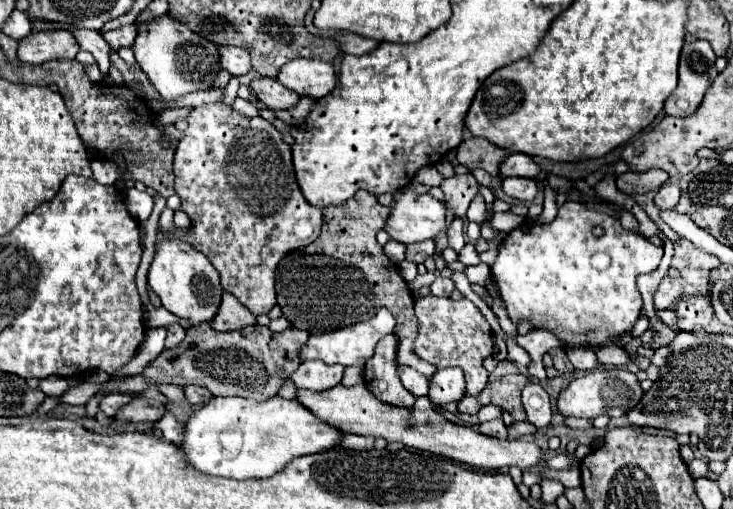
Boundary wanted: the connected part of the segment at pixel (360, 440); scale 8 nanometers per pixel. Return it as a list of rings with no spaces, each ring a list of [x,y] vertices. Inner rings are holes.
[[[344,434],[342,444],[344,448],[352,448],[352,450],[370,450],[374,444],[372,436],[356,436],[356,434]]]

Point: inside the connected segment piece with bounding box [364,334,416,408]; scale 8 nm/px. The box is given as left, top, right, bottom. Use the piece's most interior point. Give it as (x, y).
(380, 375)

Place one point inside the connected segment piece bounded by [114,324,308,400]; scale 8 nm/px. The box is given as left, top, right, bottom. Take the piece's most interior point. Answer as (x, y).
(243, 363)

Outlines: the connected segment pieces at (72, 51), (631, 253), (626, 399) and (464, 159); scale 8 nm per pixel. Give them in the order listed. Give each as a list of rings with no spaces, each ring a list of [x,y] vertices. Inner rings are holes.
[[[48,30],[34,32],[20,40],[18,58],[28,64],[44,64],[60,58],[72,60],[78,54],[78,50],[80,46],[68,30]]]
[[[567,200],[559,209],[554,222],[550,224],[522,224],[508,232],[498,248],[498,258],[492,268],[502,300],[506,302],[510,320],[528,320],[536,328],[550,330],[564,346],[598,346],[612,342],[636,324],[642,312],[642,296],[636,286],[638,274],[648,274],[658,268],[662,260],[662,246],[650,244],[644,236],[628,232],[620,226],[620,220],[598,212],[585,203]],[[602,226],[604,234],[594,236],[592,228]]]
[[[594,368],[582,378],[574,378],[560,394],[558,394],[558,412],[562,416],[576,416],[576,418],[588,418],[594,420],[600,414],[606,416],[622,416],[628,410],[632,410],[640,398],[642,388],[638,378],[622,368]]]
[[[470,138],[470,140],[462,142],[456,150],[458,150],[458,154],[456,154],[458,162],[462,166],[466,166],[468,170],[482,168],[490,176],[502,180],[500,164],[504,162],[504,158],[508,158],[508,152],[504,152],[502,148],[494,146],[486,138]]]

